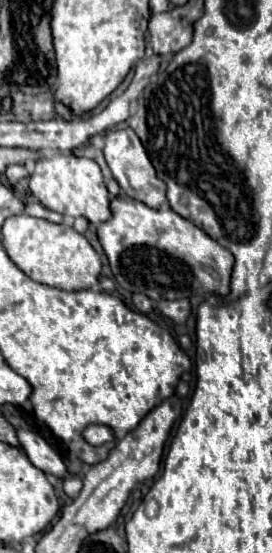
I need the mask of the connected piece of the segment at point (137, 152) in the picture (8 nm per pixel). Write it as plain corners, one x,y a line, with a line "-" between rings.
131,128
107,130
107,134
103,136
103,142
105,142
103,154
105,154
107,166
113,174
113,178
119,182
121,190
131,198
145,202
151,208
161,208
165,204
165,184
157,178
155,168
145,152
141,140
137,138
137,134

